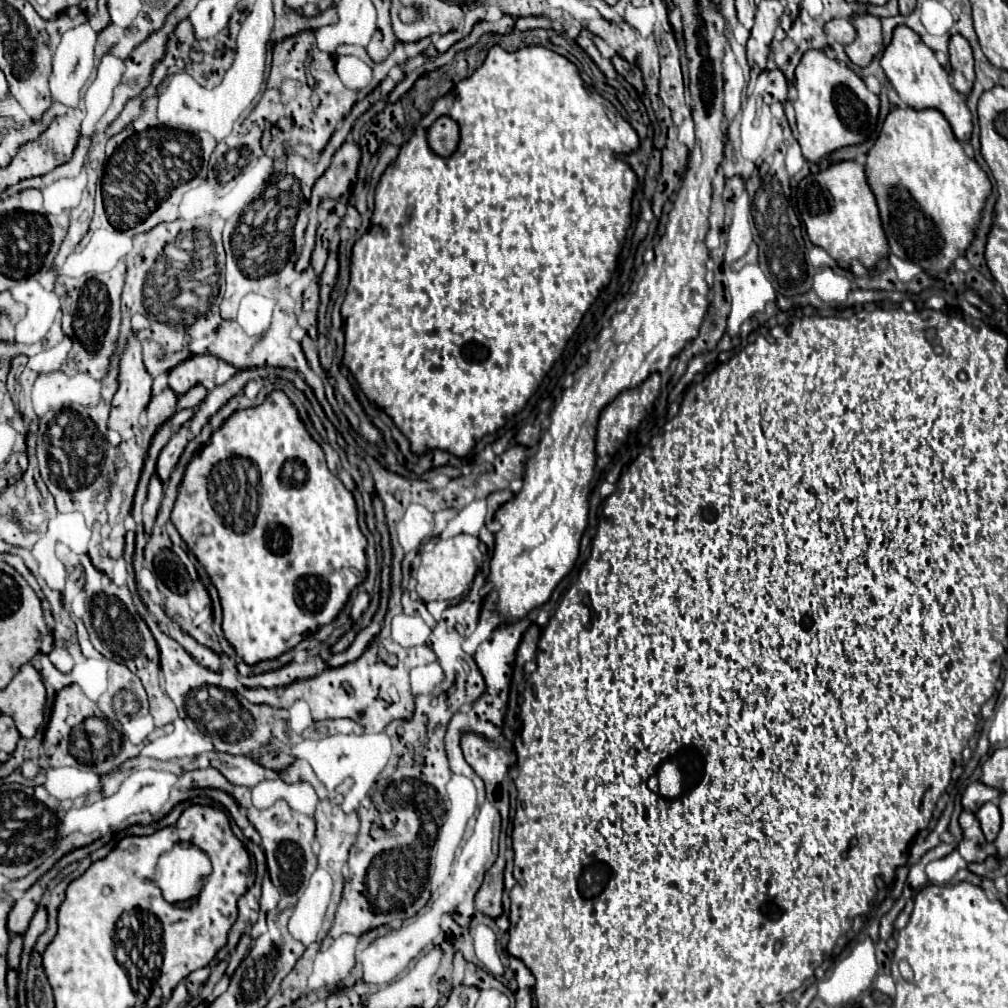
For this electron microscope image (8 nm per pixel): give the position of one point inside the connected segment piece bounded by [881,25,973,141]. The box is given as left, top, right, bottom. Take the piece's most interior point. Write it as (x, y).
(912, 67)

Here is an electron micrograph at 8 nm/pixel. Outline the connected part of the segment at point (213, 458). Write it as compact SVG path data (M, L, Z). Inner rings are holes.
M279 389L271 391L265 401L257 407L239 409L235 411L207 441L207 445L189 461L183 481L179 485L179 495L175 501L175 507L171 511L171 523L177 527L179 535L185 539L189 549L195 553L195 557L201 561L201 565L207 569L213 585L219 591L219 599L222 606L222 630L225 638L237 651L237 655L243 657L245 663L253 665L263 659L279 657L281 653L293 649L305 635L311 635L317 631L317 627L331 623L337 613L343 609L351 589L359 585L365 579L367 573L367 559L365 559L365 547L367 539L359 531L357 525L357 507L351 491L339 481L337 475L333 475L327 469L325 453L323 449L311 439L305 425L299 419L299 413L295 405L287 399L287 395ZM321 595L328 595L328 601L321 607Z

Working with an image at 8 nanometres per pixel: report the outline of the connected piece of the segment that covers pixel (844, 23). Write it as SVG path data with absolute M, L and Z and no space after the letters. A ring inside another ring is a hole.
M831 19L825 23L823 29L825 29L831 43L837 41L837 43L845 45L845 43L851 43L855 39L855 29L853 29L849 19Z

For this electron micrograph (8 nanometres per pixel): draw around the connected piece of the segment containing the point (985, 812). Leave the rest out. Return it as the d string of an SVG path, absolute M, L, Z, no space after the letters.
M985 803L977 813L975 813L979 825L981 825L981 831L985 835L985 839L989 843L995 841L999 829L1001 829L1001 813L999 813L999 807L995 803Z

